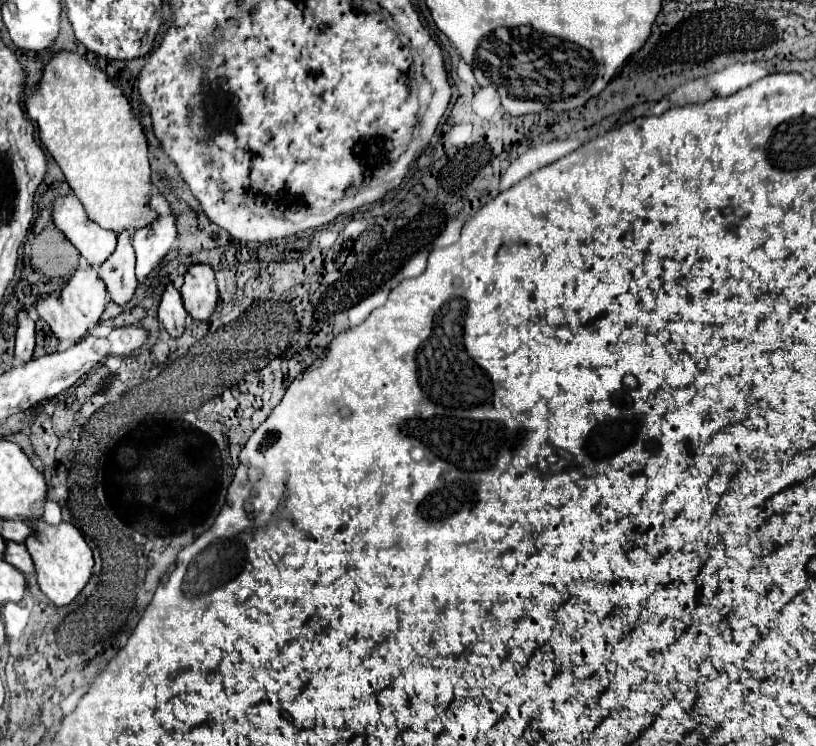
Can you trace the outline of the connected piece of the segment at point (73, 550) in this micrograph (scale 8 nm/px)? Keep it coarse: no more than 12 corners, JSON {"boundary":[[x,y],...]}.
{"boundary":[[28,520],[38,586],[68,606],[92,576],[92,550],[72,522]]}

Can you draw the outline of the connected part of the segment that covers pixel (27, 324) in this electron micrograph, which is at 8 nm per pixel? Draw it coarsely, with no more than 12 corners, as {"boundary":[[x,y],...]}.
{"boundary":[[26,308],[16,312],[14,354],[30,360],[34,320]]}

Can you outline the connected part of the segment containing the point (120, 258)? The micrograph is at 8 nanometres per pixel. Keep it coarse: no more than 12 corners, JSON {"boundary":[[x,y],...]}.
{"boundary":[[130,232],[98,268],[110,298],[126,304],[138,280]]}

